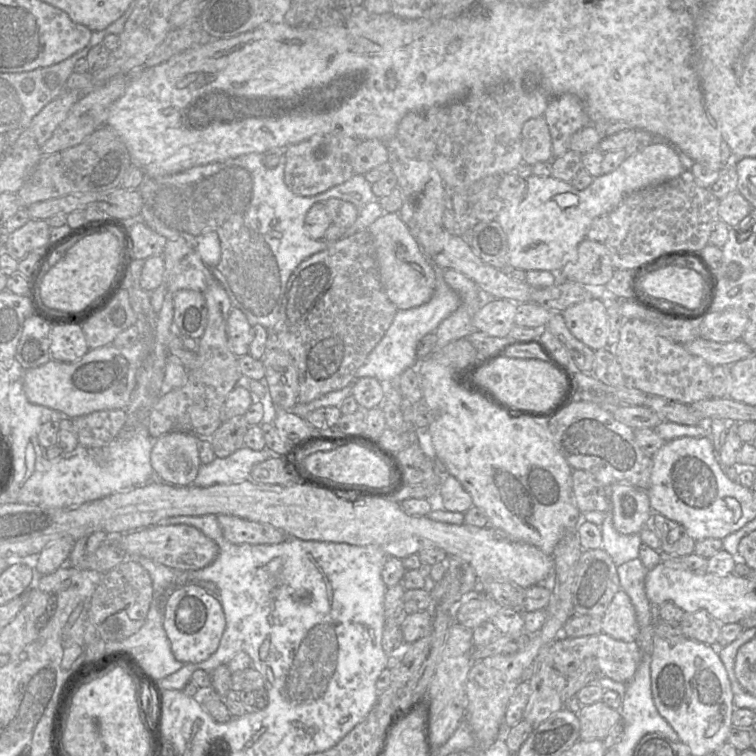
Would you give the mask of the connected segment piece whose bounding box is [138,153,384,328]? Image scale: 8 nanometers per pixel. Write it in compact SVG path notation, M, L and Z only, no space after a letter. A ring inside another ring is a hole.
M250 153L250 154L246 154L246 155L242 155L242 156L239 156L237 158L234 158L234 159L228 159L227 161L224 161L224 162L215 162L215 163L210 163L210 164L206 164L206 165L200 165L200 166L195 166L195 167L192 167L190 169L187 169L183 172L180 172L180 173L177 173L177 174L173 174L173 175L168 175L168 176L163 176L163 177L146 177L144 178L144 180L142 181L142 183L140 184L140 186L138 187L138 191L142 197L142 201L143 201L143 205L142 205L142 209L141 209L141 213L140 213L140 218L143 220L143 222L150 228L152 229L153 231L155 231L156 233L164 236L166 239L168 240L177 240L179 238L183 238L186 240L186 242L194 249L194 251L199 255L199 257L201 258L201 260L203 261L203 263L206 265L206 267L211 271L211 273L213 274L213 276L215 277L216 281L219 282L221 284L221 286L224 288L224 290L226 291L230 301L231 301L231 304L232 304L232 307L235 307L237 309L239 309L247 318L248 322L250 323L251 326L253 325L261 325L265 328L269 328L269 327L272 327L277 321L278 321L278 318L279 318L279 310L280 310L280 307L281 307L281 302L282 302L282 298L283 298L283 295L284 295L284 292L285 292L285 288L286 288L286 285L287 285L287 282L290 278L290 276L292 275L293 271L295 270L295 268L305 259L307 259L308 257L312 256L313 254L316 254L320 251L323 251L325 250L328 246L329 246L329 243L335 243L335 242L327 242L325 240L314 240L312 238L309 237L309 235L307 234L307 232L305 231L305 228L304 228L304 221L305 221L305 217L306 217L306 214L308 212L308 210L317 202L324 202L326 200L329 200L329 199L332 199L332 198L336 198L336 199L340 199L340 200L343 200L343 201L346 201L346 202L349 202L351 204L353 204L356 208L359 209L358 211L358 217L355 221L355 223L345 229L345 234L343 237L348 237L352 234L355 234L357 232L360 232L360 231L364 231L364 230L367 230L367 228L375 221L377 220L379 217L381 217L383 214L384 214L384 211L383 209L380 207L379 205L379 202L378 200L374 199L374 195L372 193L372 189L371 189L371 184L368 183L364 177L364 175L360 175L360 174L354 174L349 180L347 180L346 182L340 184L340 185L337 185L337 186L334 186L332 188L330 188L329 190L325 191L325 192L322 192L322 193L319 193L319 194L316 194L314 196L308 196L308 197L305 197L305 196L299 196L299 195L296 195L294 194L288 187L287 185L285 184L285 181L284 181L284 169L285 169L285 165L286 165L286 160L285 160L285 155L281 156L280 158L280 162L278 163L277 166L275 166L274 168L267 168L265 167L265 165L263 164L263 156L264 156L264 153Z

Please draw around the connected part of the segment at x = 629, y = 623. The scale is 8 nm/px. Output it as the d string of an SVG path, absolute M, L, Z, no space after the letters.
M621 589L614 595L601 618L601 633L623 642L635 642L639 627L635 608Z

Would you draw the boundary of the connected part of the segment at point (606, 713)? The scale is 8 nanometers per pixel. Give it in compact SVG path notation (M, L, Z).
M601 701L581 706L577 712L580 722L580 740L603 740L610 730L621 721L620 710L615 710Z

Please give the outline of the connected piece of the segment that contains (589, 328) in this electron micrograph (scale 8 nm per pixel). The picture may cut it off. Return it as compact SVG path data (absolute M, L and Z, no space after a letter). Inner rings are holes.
M595 298L569 306L562 312L568 329L593 351L608 346L606 298Z

